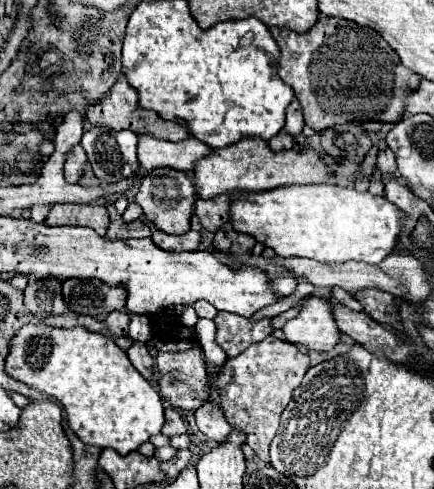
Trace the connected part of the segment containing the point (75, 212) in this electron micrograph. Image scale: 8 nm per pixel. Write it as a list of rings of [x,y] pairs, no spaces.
[[[55,204],[45,220],[49,226],[87,226],[105,236],[109,226],[109,212],[103,204]]]

